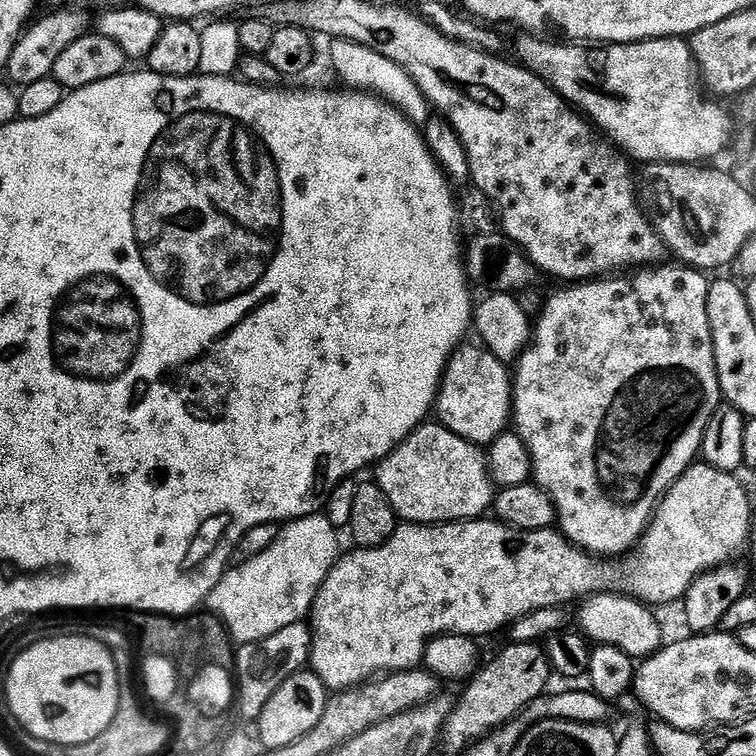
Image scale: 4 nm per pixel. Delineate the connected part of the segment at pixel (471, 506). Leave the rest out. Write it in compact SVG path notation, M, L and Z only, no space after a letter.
M425 422L415 428L389 456L379 461L375 472L375 483L386 494L397 517L409 524L478 520L492 507L494 485L485 453L439 422Z

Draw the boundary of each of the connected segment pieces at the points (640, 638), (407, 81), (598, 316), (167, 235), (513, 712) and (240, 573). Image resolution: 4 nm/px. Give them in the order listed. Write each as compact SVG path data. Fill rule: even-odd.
M609 590L595 593L579 605L581 606L579 631L593 645L614 646L633 658L647 658L653 652L660 651L662 639L660 640L660 624L652 613L655 611L631 595L615 596L614 592Z
M332 40L332 68L345 80L349 89L361 94L371 94L392 108L399 110L413 125L424 126L430 119L430 105L425 100L422 90L390 58L382 58L374 50L362 46L353 40Z
M676 262L671 263L625 275L628 276L625 280L597 278L560 286L560 289L545 302L540 317L535 317L530 343L514 364L510 424L520 436L529 452L529 458L532 459L531 479L552 499L552 505L556 508L559 531L563 532L564 537L576 545L581 552L587 552L596 558L620 556L623 552L628 554L636 548L641 537L648 530L657 504L664 499L665 494L671 490L682 473L697 463L701 455L700 447L702 438L706 434L706 426L714 410L722 402L710 318L706 314L709 277L704 277L707 275L695 268L681 266Z
M193 108L189 114L180 112L170 118L166 130L156 132L152 144L148 144L144 152L143 163L140 164L139 175L136 179L135 189L132 192L133 208L133 239L136 243L135 257L139 259L146 271L146 284L149 289L164 289L168 296L176 296L189 307L225 308L225 305L235 303L246 291L246 283L255 282L271 272L271 263L277 262L279 247L281 245L281 230L284 224L284 194L283 181L278 177L278 166L274 163L274 153L268 148L268 143L260 137L260 132L251 130L240 116L228 116L228 112L216 112L216 108Z
M509 643L507 647L467 681L468 689L461 694L460 701L453 703L442 733L442 744L450 751L463 753L497 728L513 723L527 704L545 695L547 688L544 687L554 676L545 649L539 643Z
M324 514L298 516L294 520L287 521L277 531L274 542L266 546L266 550L262 550L262 554L250 558L245 564L229 567L218 582L218 586L214 586L214 590L208 596L207 611L219 617L229 637L237 645L270 638L270 634L278 634L278 630L286 626L301 623L311 613L312 603L320 592L322 582L326 582L330 570L342 555L340 540L336 536L339 536L338 530Z

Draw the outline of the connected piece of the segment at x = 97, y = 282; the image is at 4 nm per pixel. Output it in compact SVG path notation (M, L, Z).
M92 272L92 276L72 280L72 284L52 300L52 312L48 312L48 352L52 352L56 369L73 374L119 374L136 368L140 348L144 348L144 308L138 306L140 295L128 288L120 276L112 276L112 272Z

